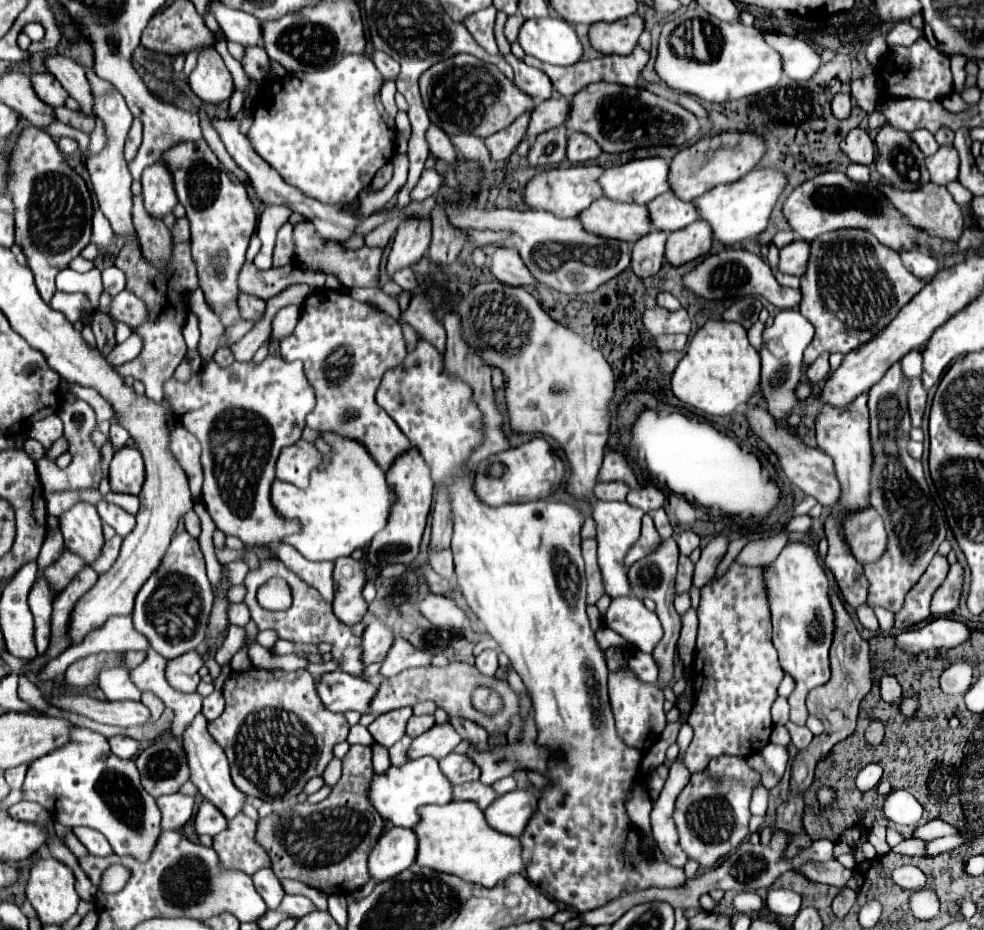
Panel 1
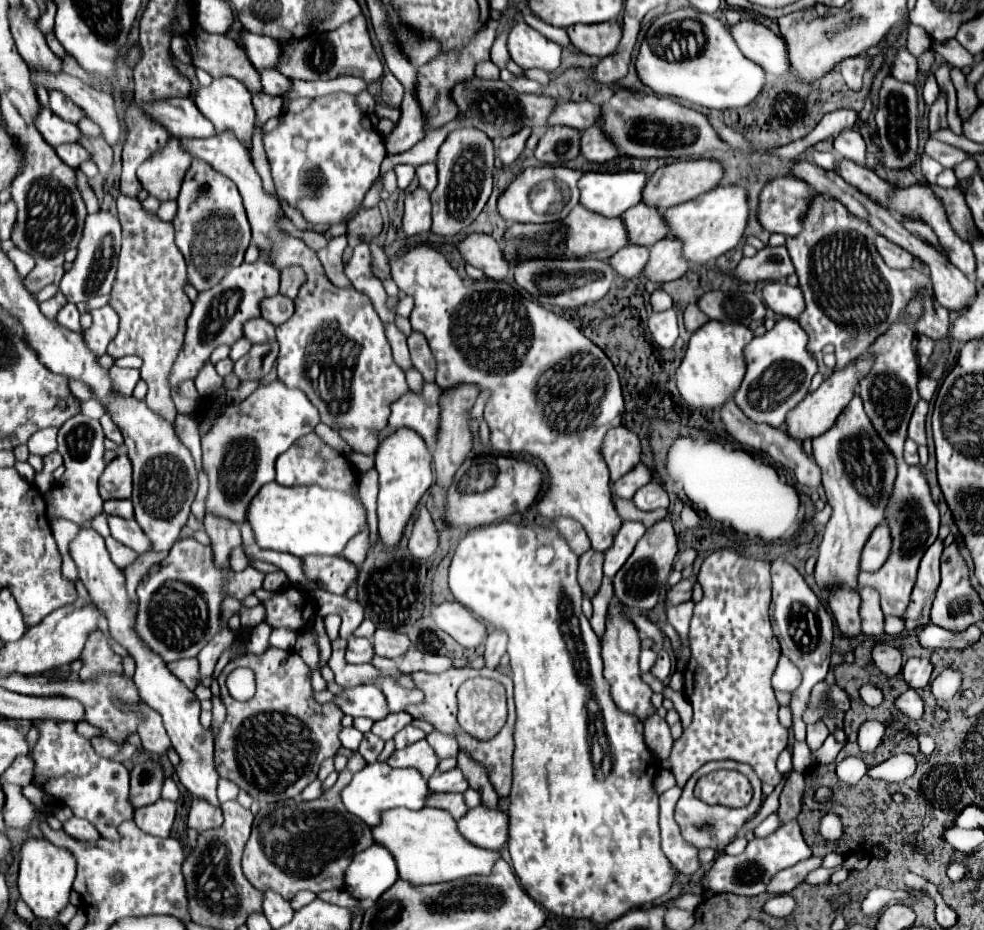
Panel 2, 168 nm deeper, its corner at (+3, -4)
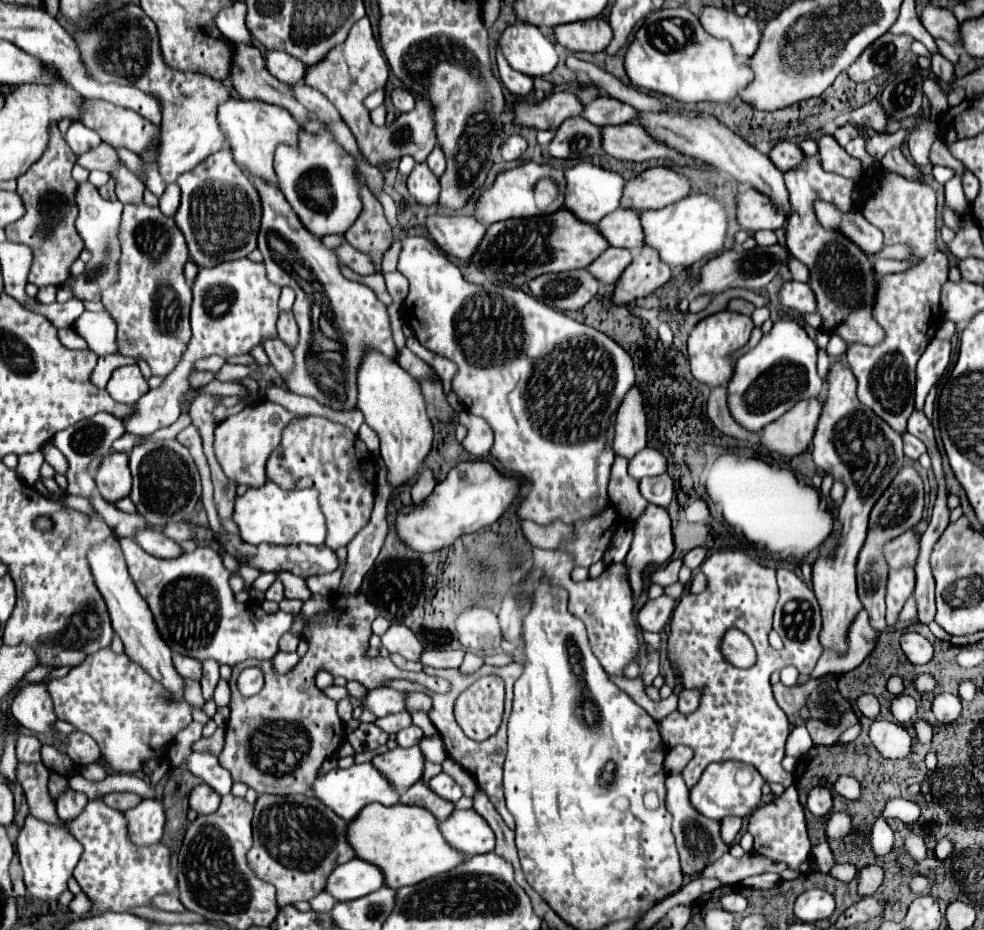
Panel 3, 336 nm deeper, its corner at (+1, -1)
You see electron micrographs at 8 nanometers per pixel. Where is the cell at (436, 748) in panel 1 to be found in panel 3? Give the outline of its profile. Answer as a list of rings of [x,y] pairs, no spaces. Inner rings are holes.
[[[397,746],[395,750],[389,750],[371,760],[373,768],[377,768],[399,792],[407,790],[409,786],[413,786],[415,782],[421,780],[423,762],[425,762],[425,758],[423,758],[419,746],[413,746],[407,750]]]

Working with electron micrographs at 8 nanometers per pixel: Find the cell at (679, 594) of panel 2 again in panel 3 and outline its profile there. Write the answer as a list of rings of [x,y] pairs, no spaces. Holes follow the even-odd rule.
[[[659,596],[655,600],[649,600],[637,612],[637,626],[643,632],[661,632],[669,622],[673,608],[675,608],[675,600],[669,596]]]

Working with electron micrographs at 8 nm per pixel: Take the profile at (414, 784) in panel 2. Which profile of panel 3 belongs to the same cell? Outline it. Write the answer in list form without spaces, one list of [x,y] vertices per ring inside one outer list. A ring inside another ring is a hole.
[[[369,762],[367,764],[353,764],[347,770],[333,768],[321,776],[317,776],[311,790],[313,790],[313,798],[321,800],[321,804],[325,804],[333,812],[337,812],[337,816],[341,816],[347,822],[353,820],[359,814],[359,810],[371,802],[379,802],[385,806],[399,802],[399,792]]]

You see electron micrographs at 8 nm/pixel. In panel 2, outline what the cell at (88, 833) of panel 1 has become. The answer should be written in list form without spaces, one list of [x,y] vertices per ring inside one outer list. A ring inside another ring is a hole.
[[[71,817],[67,823],[63,823],[63,829],[67,835],[71,835],[73,839],[83,839],[83,841],[95,841],[99,839],[99,831],[95,827],[91,827],[91,823],[87,819],[79,819],[79,817]]]

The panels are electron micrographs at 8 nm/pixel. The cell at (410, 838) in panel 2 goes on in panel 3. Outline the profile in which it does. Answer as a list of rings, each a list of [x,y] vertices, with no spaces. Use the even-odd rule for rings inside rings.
[[[367,804],[357,820],[349,822],[349,842],[357,852],[359,860],[369,860],[385,872],[385,886],[403,888],[419,884],[435,874],[447,872],[465,860],[461,852],[455,852],[439,832],[439,822],[421,806],[383,806]]]

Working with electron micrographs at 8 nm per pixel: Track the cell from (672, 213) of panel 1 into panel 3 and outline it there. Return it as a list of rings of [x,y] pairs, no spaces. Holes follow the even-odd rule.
[[[617,208],[617,212],[611,212],[597,222],[595,228],[601,232],[601,236],[605,236],[605,240],[609,240],[611,246],[627,250],[641,250],[643,246],[643,230],[637,210]]]

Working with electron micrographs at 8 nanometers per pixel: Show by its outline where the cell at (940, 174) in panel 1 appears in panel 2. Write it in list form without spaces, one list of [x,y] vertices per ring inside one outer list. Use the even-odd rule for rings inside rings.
[[[923,155],[923,157],[921,157],[921,171],[923,171],[923,175],[925,175],[925,179],[927,179],[929,183],[935,183],[935,179],[937,179],[937,175],[943,171],[943,167],[941,167],[935,159]]]

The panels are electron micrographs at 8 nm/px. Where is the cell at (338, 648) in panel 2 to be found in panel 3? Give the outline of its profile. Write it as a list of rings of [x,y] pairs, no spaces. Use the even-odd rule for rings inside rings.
[[[335,592],[331,596],[331,608],[327,612],[319,612],[311,618],[307,618],[307,644],[309,650],[307,654],[297,662],[297,666],[283,674],[277,676],[271,668],[271,662],[259,662],[259,660],[245,660],[241,664],[237,664],[233,668],[233,676],[229,680],[231,686],[231,716],[227,722],[227,738],[225,738],[225,748],[219,754],[219,762],[223,768],[227,768],[231,772],[233,782],[243,782],[249,788],[253,788],[257,794],[305,794],[313,780],[319,774],[319,768],[323,764],[325,758],[333,756],[337,752],[337,748],[343,744],[345,740],[345,724],[341,722],[341,718],[337,716],[337,702],[327,698],[317,686],[315,686],[315,674],[319,670],[327,670],[333,676],[343,676],[345,680],[357,680],[363,686],[367,686],[369,690],[375,686],[383,686],[385,680],[389,678],[405,678],[411,682],[419,682],[423,686],[427,686],[433,692],[447,692],[449,690],[449,682],[445,678],[439,676],[429,676],[425,672],[405,672],[399,670],[390,658],[377,656],[375,658],[367,658],[365,650],[369,648],[369,638],[371,638],[371,622],[379,616],[377,612],[377,604],[369,602],[365,592],[355,592],[355,594],[339,594]],[[245,666],[259,666],[265,674],[265,686],[257,696],[245,698],[241,696],[241,692],[237,690],[237,676]]]

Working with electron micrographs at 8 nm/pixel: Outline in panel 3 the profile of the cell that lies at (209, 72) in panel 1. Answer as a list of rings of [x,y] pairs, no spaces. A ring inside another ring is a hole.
[[[233,98],[219,106],[219,124],[227,134],[227,142],[233,150],[235,162],[243,166],[251,176],[257,176],[279,188],[279,180],[273,170],[273,156],[277,144],[297,144],[299,124],[293,120],[293,116],[279,106]]]

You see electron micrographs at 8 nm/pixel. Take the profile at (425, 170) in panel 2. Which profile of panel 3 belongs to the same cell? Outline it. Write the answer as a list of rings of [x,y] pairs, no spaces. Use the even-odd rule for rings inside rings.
[[[441,146],[433,148],[433,152],[427,158],[427,164],[435,172],[435,176],[441,176],[445,172],[445,154],[441,152]]]

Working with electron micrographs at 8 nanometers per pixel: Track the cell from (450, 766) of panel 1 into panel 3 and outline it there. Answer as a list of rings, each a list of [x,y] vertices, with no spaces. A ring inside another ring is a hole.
[[[445,772],[437,774],[435,778],[431,778],[429,788],[431,788],[437,796],[441,796],[441,798],[445,798],[445,800],[449,800],[449,802],[453,802],[453,804],[463,796],[461,786],[459,786],[459,784],[457,784],[449,774],[445,774]]]

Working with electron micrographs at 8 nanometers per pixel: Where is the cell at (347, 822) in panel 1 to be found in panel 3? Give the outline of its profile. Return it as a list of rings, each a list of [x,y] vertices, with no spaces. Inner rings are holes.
[[[261,794],[255,802],[253,838],[249,866],[261,880],[267,880],[277,888],[279,908],[291,902],[311,900],[325,888],[325,880],[335,866],[355,858],[355,852],[347,842],[347,822],[319,800],[305,794]]]

